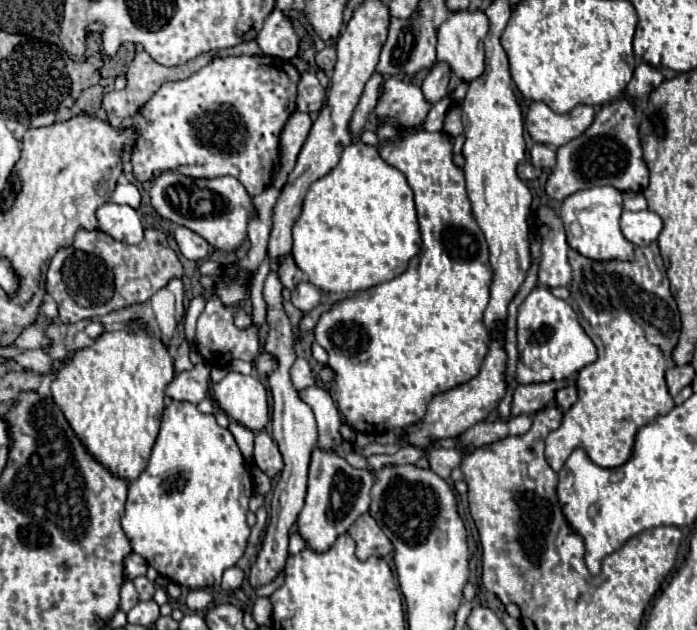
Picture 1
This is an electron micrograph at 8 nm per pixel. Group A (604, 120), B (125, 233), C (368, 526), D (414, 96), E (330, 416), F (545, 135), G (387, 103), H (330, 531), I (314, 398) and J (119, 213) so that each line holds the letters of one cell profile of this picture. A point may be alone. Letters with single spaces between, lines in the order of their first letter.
A
B J
C
D G
E I
F
H

